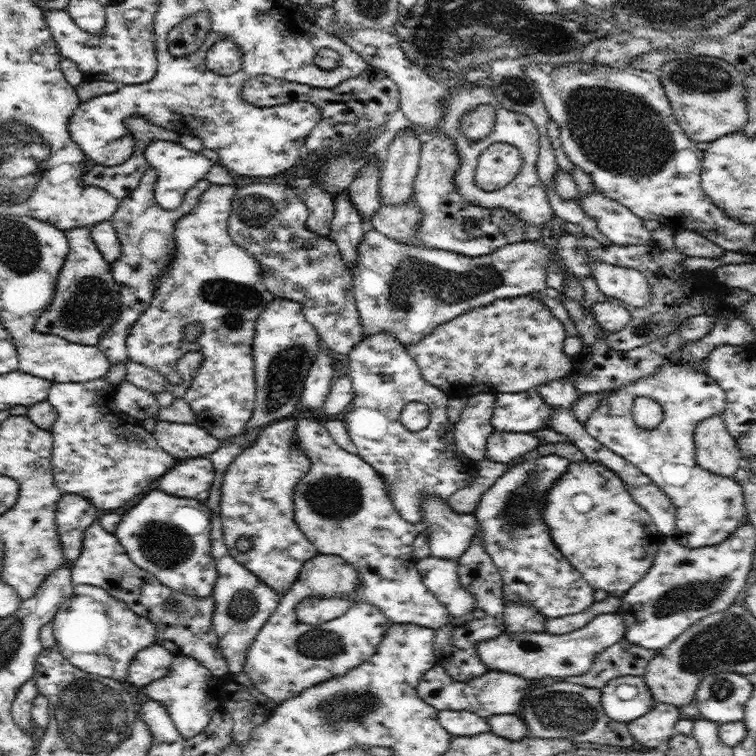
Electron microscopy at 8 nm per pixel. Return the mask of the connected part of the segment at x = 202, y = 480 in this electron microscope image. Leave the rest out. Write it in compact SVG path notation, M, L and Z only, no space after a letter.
M208 456L176 459L174 467L160 479L158 489L179 498L206 504L215 480L215 469Z

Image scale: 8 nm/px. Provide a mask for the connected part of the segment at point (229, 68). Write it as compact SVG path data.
M220 37L216 44L208 49L206 66L219 75L233 75L241 69L242 55L240 45L234 39Z

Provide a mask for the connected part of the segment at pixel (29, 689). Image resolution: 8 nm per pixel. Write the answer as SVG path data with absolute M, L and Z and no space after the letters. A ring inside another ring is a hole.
M28 679L26 683L21 684L16 699L12 703L11 716L26 733L32 735L32 739L38 739L39 729L36 728L34 720L30 717L30 710L34 704L34 699L39 695L36 688L36 679Z

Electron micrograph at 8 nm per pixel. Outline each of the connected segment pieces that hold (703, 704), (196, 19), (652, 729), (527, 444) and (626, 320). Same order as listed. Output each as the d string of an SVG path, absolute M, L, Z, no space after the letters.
M716 673L702 679L696 691L702 719L726 724L743 721L746 701L752 696L753 684L745 675Z
M198 12L176 24L167 36L168 48L174 56L186 56L200 48L211 26L210 12Z
M657 702L651 712L627 723L629 731L632 733L632 738L649 749L664 749L666 744L670 742L670 737L676 734L674 728L676 722L680 719L679 709L673 704Z
M494 431L487 438L487 460L508 464L526 453L534 452L541 445L534 431Z
M613 299L594 303L591 312L599 328L602 328L606 333L623 332L629 328L631 322L630 309Z

